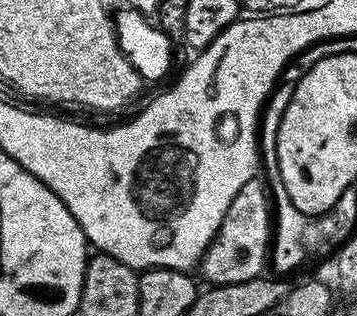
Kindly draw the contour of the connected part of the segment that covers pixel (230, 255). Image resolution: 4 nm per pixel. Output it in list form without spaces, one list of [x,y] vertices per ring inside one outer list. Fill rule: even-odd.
[[[255,178],[240,186],[240,194],[232,198],[232,206],[224,214],[218,235],[206,247],[200,261],[202,276],[210,286],[248,282],[263,275],[268,264],[268,249],[272,244],[272,201],[261,179]]]

